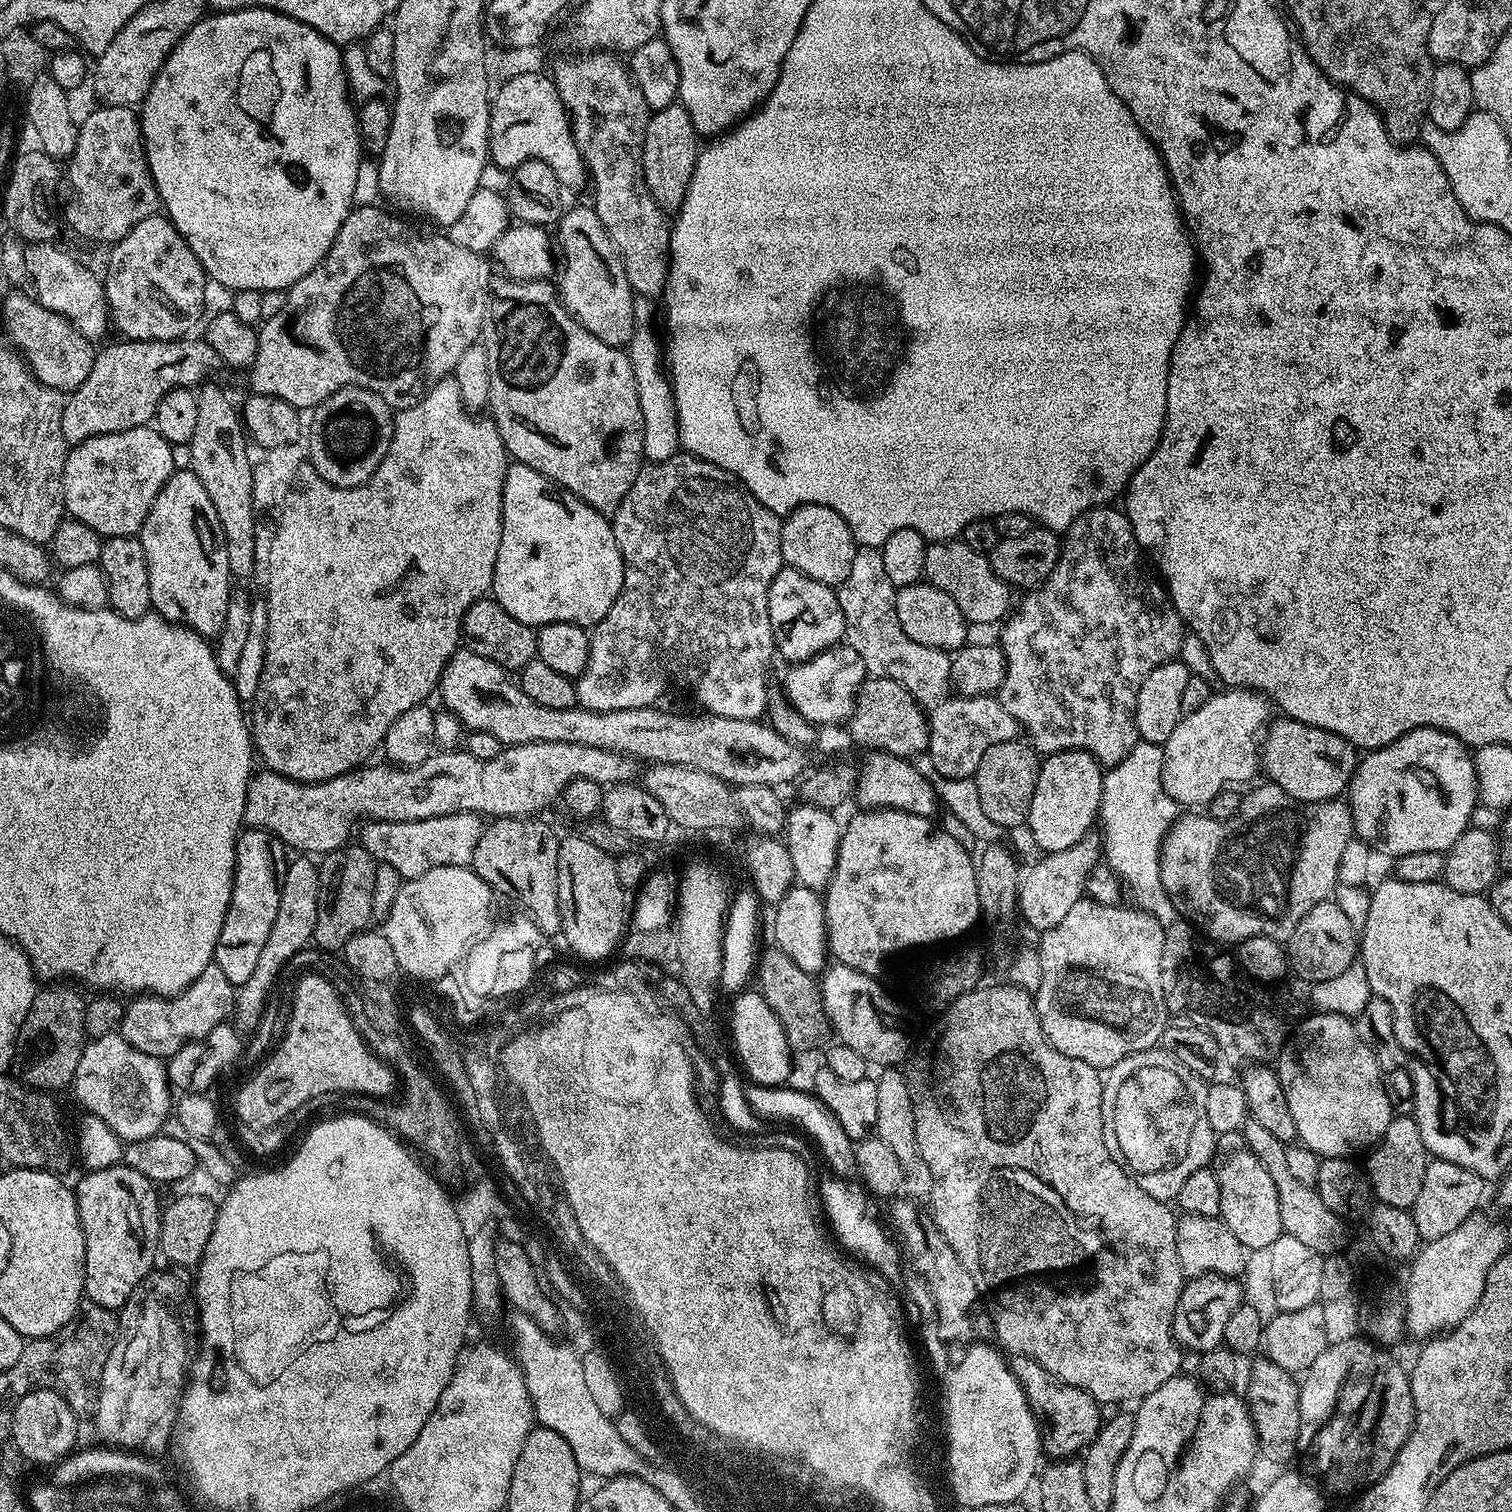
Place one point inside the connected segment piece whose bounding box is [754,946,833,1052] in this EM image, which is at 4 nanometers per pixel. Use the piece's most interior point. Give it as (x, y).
(794, 994)

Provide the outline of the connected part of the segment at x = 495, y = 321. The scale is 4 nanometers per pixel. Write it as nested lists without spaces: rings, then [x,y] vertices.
[[[501,279],[496,288],[496,300],[491,301],[490,307],[484,317],[482,329],[482,344],[488,353],[488,373],[490,386],[488,387],[488,408],[490,419],[498,426],[498,434],[504,443],[504,451],[517,464],[525,464],[547,480],[564,489],[573,492],[582,502],[586,502],[594,510],[605,514],[615,512],[616,507],[626,498],[626,490],[634,486],[640,469],[645,463],[644,454],[644,419],[642,406],[638,402],[638,386],[634,382],[634,370],[623,347],[602,342],[602,338],[594,338],[586,326],[582,326],[564,307],[557,289],[548,285],[544,280],[509,280]]]

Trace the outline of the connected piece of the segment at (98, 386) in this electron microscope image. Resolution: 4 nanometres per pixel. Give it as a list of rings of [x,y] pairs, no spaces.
[[[121,339],[121,344],[105,343],[104,349],[97,351],[92,358],[90,374],[86,374],[86,382],[82,386],[67,393],[62,410],[62,434],[69,445],[81,444],[92,436],[114,434],[122,430],[130,430],[147,425],[158,410],[158,402],[170,390],[175,388],[195,389],[216,367],[221,367],[220,355],[210,346],[207,339],[192,340],[130,340]]]

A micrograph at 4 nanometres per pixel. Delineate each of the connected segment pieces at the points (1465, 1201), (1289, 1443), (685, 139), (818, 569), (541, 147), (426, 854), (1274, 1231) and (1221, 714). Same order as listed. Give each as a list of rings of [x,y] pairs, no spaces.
[[[1429,1159],[1426,1175],[1422,1178],[1422,1190],[1410,1210],[1421,1241],[1437,1240],[1442,1238],[1442,1234],[1450,1234],[1450,1230],[1458,1230],[1458,1226],[1462,1226],[1462,1222],[1466,1222],[1466,1218],[1470,1218],[1479,1209],[1476,1207],[1484,1196],[1484,1188],[1485,1181],[1470,1170],[1454,1162]]]
[[[1260,1354],[1256,1358],[1248,1372],[1248,1385],[1242,1396],[1252,1415],[1259,1455],[1274,1464],[1284,1464],[1296,1452],[1298,1454],[1300,1448],[1300,1386],[1293,1373],[1282,1370],[1282,1366],[1274,1366],[1267,1356]]]
[[[679,102],[655,109],[648,117],[644,131],[644,145],[640,165],[644,171],[644,181],[661,209],[675,209],[683,200],[692,177],[692,167],[698,155],[698,133],[690,122],[690,114]]]
[[[801,504],[783,517],[780,526],[780,541],[782,542],[782,558],[785,565],[798,569],[802,574],[814,578],[829,586],[839,586],[850,574],[850,565],[854,563],[854,554],[858,547],[856,539],[850,534],[850,526],[834,510],[821,504]]]
[[[520,72],[512,76],[490,100],[488,155],[491,163],[511,170],[527,160],[541,160],[554,170],[565,189],[585,187],[584,159],[574,142],[572,123],[551,75]]]
[[[455,812],[454,814],[446,814],[445,816],[439,816],[438,818],[426,818],[425,820],[407,820],[406,822],[392,823],[391,820],[377,820],[375,822],[364,822],[359,825],[358,828],[358,843],[361,848],[364,848],[372,855],[372,859],[377,862],[383,862],[389,864],[398,872],[401,878],[404,880],[413,880],[418,878],[422,874],[426,874],[426,870],[434,870],[438,866],[465,866],[470,860],[470,836],[468,840],[468,820],[470,820],[469,813]]]
[[[1243,1131],[1222,1133],[1216,1137],[1214,1171],[1218,1178],[1218,1190],[1222,1190],[1222,1206],[1219,1217],[1249,1250],[1267,1250],[1284,1231],[1282,1214],[1278,1214],[1278,1190],[1274,1178],[1266,1174],[1266,1166],[1254,1158],[1250,1146],[1244,1141]]]
[[[1229,687],[1220,691],[1209,696],[1205,704],[1198,706],[1198,710],[1185,712],[1178,726],[1174,726],[1174,734],[1170,734],[1168,741],[1162,745],[1164,750],[1162,786],[1166,794],[1170,794],[1170,798],[1176,800],[1177,805],[1207,806],[1214,798],[1214,794],[1218,794],[1223,788],[1241,786],[1240,784],[1246,783],[1255,772],[1258,772],[1260,762],[1258,737],[1265,731],[1270,720],[1270,715],[1268,716],[1270,701],[1267,696],[1253,692],[1250,688]]]

